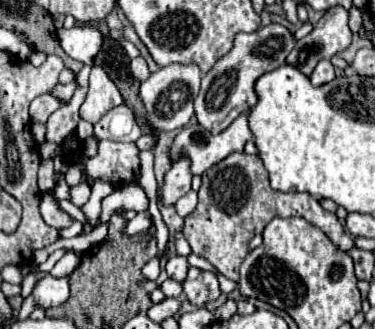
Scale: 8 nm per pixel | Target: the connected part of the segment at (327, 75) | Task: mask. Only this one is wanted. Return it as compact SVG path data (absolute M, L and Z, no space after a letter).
M321 60L315 68L315 72L311 74L311 84L313 86L321 86L321 84L327 84L335 78L335 70L333 70L333 64L329 60Z

